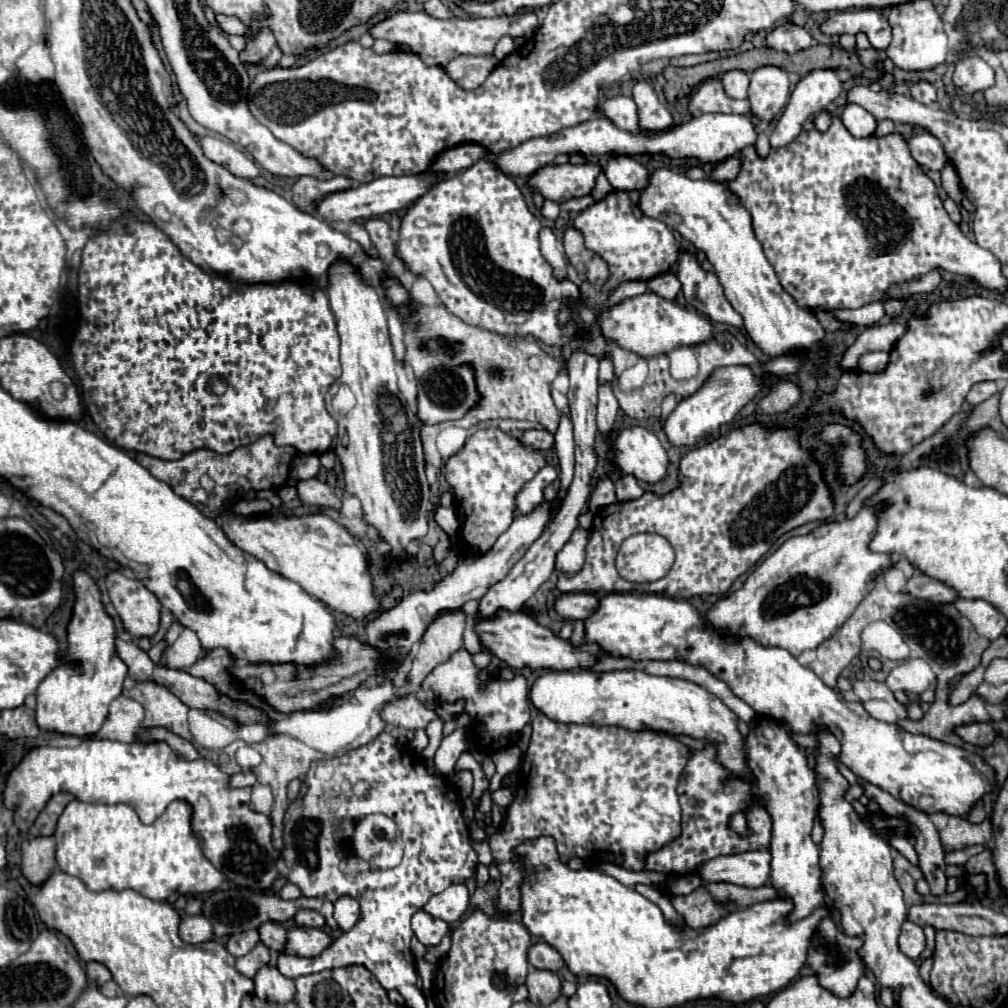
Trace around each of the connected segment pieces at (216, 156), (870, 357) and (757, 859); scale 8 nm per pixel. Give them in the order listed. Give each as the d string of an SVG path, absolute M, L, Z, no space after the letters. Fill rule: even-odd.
M198 137L198 143L204 151L204 155L226 167L232 175L240 175L244 179L254 179L258 175L258 167L254 165L254 161L250 157L246 157L242 151L238 151L232 143L226 143L222 139L216 139L216 137Z
M876 351L876 353L866 353L860 357L858 361L858 369L866 371L866 373L880 373L886 369L890 355L884 351Z
M766 849L746 851L708 861L698 875L704 883L728 881L744 887L762 887L770 879L770 853Z

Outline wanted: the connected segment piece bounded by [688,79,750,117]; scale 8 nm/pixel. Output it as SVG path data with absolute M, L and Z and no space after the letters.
M708 79L690 97L688 111L692 117L698 117L702 113L748 113L750 101L736 101L728 97L720 79Z

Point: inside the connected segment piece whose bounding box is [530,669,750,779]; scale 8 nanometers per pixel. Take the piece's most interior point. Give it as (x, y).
(634, 700)

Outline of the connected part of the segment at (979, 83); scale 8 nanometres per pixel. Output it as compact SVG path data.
M978 55L964 57L956 63L952 81L958 89L972 95L976 91L986 91L994 85L994 69L986 65L986 61Z

